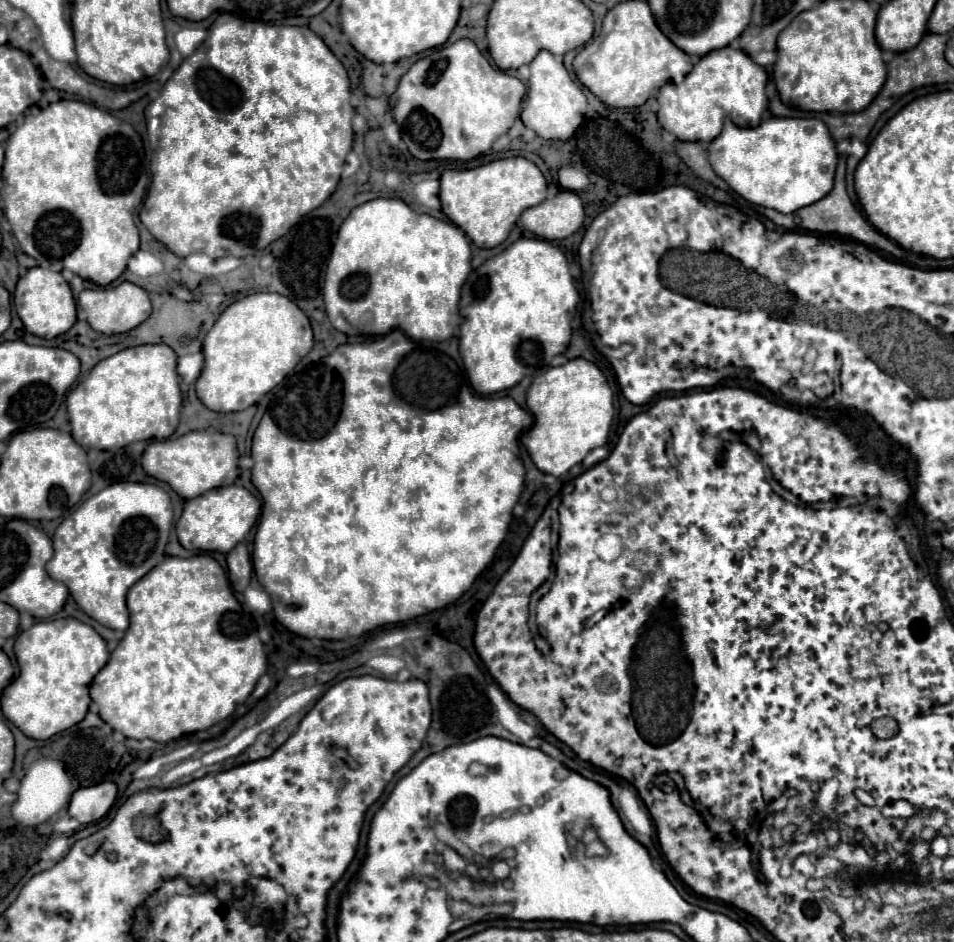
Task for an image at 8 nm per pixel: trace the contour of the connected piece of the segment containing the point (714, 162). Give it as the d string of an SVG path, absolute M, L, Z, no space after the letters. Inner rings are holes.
M769 117L751 129L725 123L721 135L709 143L709 163L743 199L793 213L823 199L833 189L837 149L829 129L819 119Z

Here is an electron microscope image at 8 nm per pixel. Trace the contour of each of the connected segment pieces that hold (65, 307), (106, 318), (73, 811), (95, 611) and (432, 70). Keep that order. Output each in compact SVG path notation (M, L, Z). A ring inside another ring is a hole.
M33 267L19 279L13 301L15 301L17 315L21 317L25 329L37 337L53 339L53 337L69 331L73 327L73 323L77 321L75 299L71 295L69 283L63 279L61 273L45 269L45 267Z
M123 281L115 287L105 287L105 289L85 289L79 295L79 305L87 313L87 323L105 335L113 333L125 333L141 325L149 315L151 315L151 301L145 289L141 289L135 283Z
M111 781L77 789L69 803L69 815L83 825L93 823L111 809L115 795L117 795L117 787Z
M115 482L85 499L53 535L55 555L47 563L51 579L65 583L77 605L109 629L125 631L129 611L125 595L133 583L165 559L165 543L173 523L165 489L149 483Z
M459 39L451 47L443 47L423 59L419 59L399 81L391 97L393 121L401 127L401 137L409 153L417 159L455 159L467 161L491 149L493 141L505 135L513 121L521 113L521 101L525 97L525 85L495 67L483 57L477 45L469 39Z

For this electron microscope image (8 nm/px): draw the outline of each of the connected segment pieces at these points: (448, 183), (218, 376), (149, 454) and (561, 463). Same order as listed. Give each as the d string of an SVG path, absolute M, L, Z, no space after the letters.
M523 157L497 159L487 165L465 171L443 171L441 175L441 207L443 213L467 233L477 247L497 247L503 243L519 219L519 215L539 205L547 195L547 181L539 167Z
M253 293L231 303L203 339L203 369L195 383L197 397L211 411L231 413L255 405L279 385L313 349L307 315L279 293Z
M191 431L177 439L165 439L165 441L151 441L143 451L143 471L163 483L169 483L171 489L181 495L183 499L199 497L201 493L207 493L217 487L231 485L237 475L237 445L233 435L225 433L207 433L207 431Z
M571 359L537 375L527 391L527 407L535 417L533 427L521 437L539 471L561 477L579 465L585 455L607 443L613 421L613 391L605 375L585 359Z

